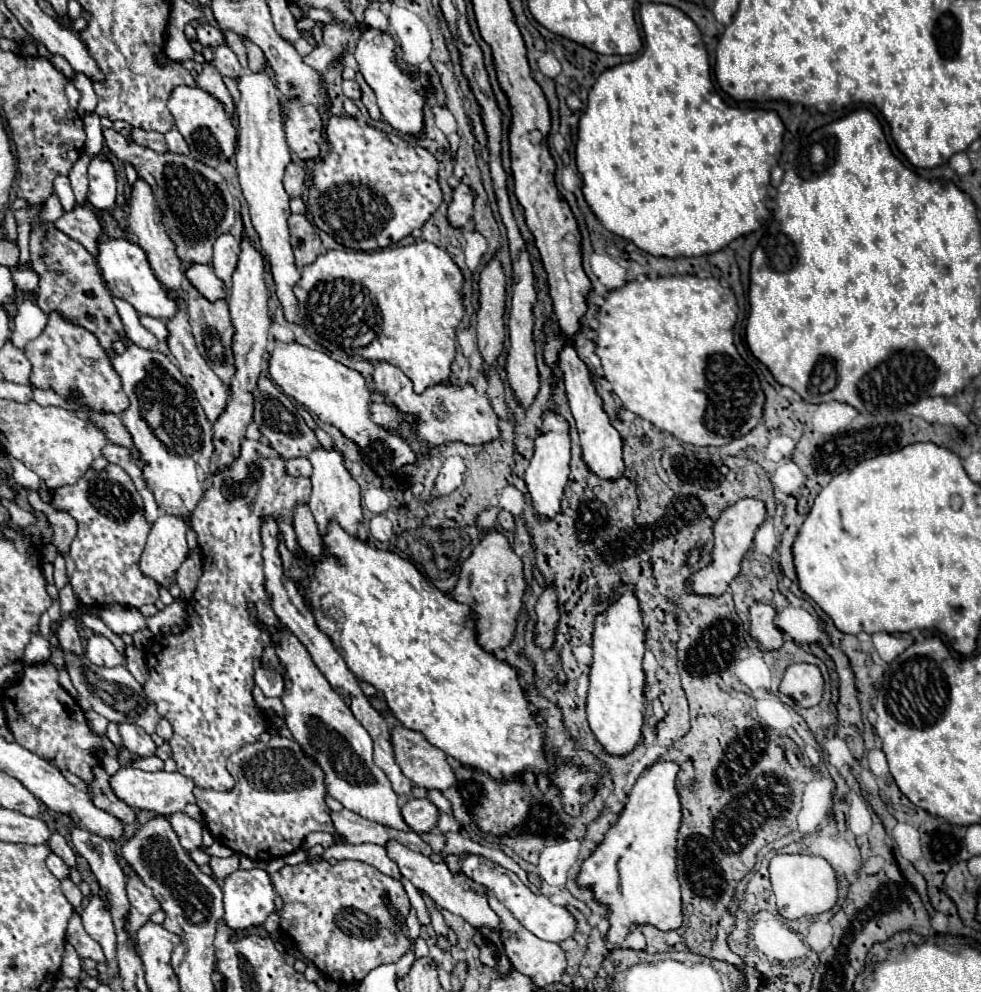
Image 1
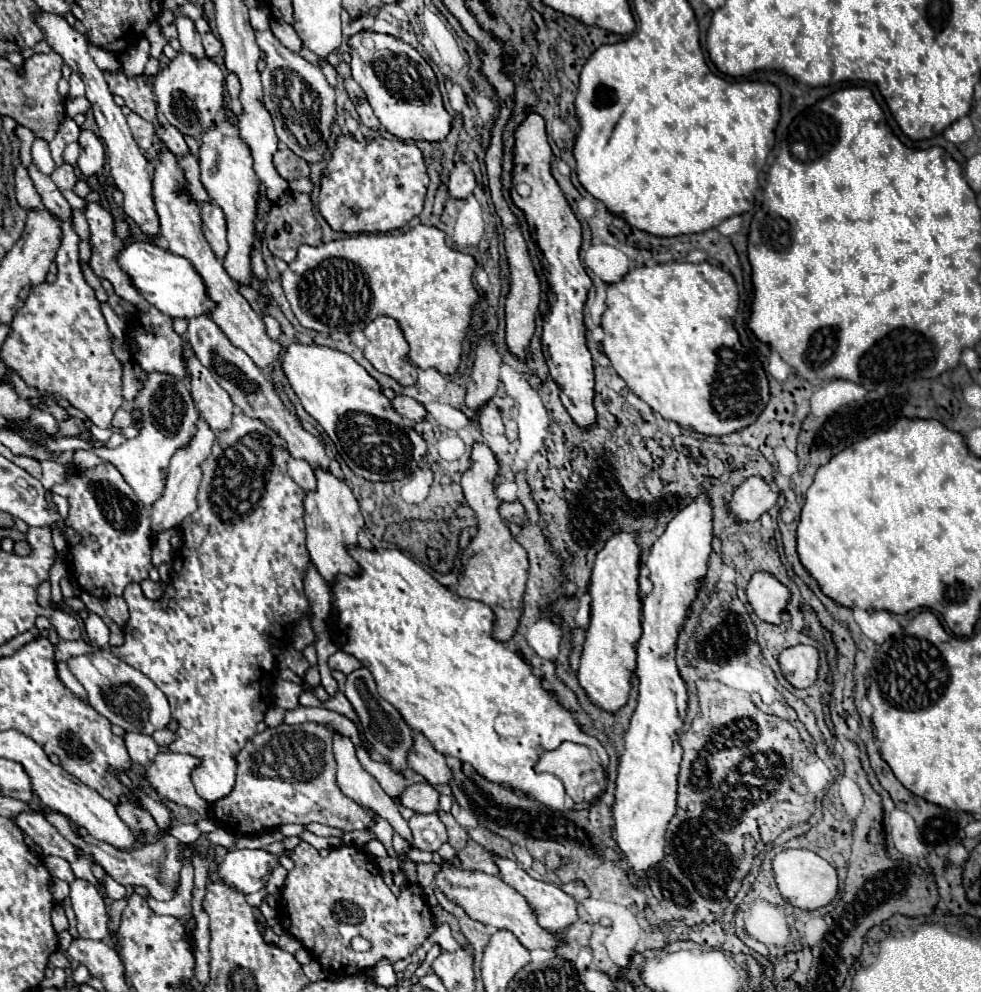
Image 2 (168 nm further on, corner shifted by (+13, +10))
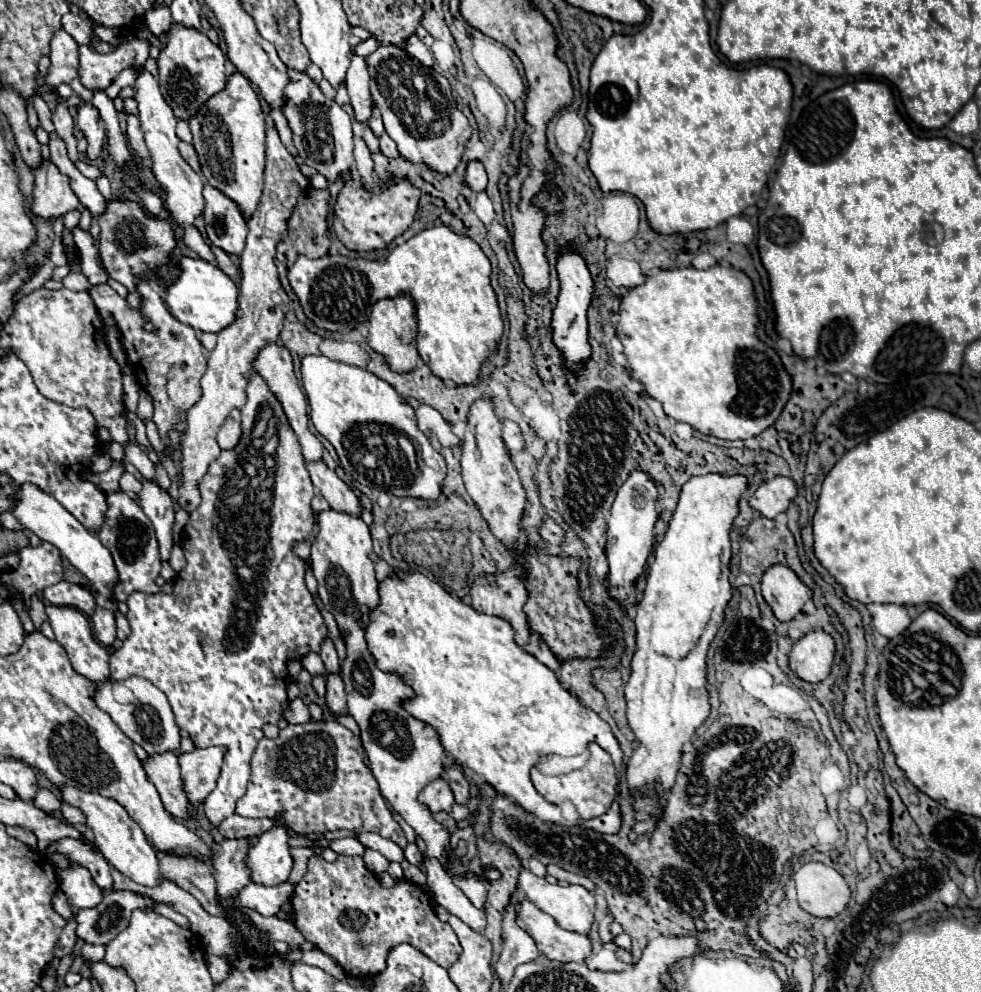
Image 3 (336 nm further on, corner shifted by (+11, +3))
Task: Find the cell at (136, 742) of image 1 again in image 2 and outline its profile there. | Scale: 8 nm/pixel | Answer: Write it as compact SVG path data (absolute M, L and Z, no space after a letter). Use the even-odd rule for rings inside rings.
M126 733L124 743L128 747L130 759L142 767L150 765L150 761L154 761L154 757L160 753L158 743L152 737L142 733Z

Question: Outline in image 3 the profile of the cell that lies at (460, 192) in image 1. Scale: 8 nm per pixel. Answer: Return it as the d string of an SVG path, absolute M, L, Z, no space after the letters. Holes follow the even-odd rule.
M470 162L468 168L466 168L466 174L464 174L464 184L474 190L474 192L482 192L486 188L486 172L484 172L484 166L480 162Z

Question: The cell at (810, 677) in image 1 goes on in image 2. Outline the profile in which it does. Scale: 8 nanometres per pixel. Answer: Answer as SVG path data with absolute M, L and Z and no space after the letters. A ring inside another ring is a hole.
M794 645L780 653L780 667L784 677L798 689L810 687L818 677L820 653L812 645Z

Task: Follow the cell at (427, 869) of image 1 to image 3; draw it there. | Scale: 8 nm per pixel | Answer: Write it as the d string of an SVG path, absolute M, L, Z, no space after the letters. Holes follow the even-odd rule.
M526 898L516 906L516 924L534 938L538 952L550 960L584 962L592 952L588 936L562 930L548 914Z

